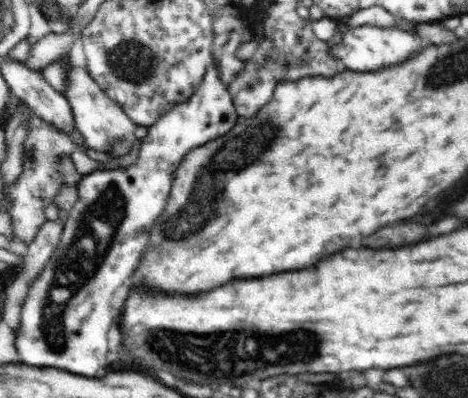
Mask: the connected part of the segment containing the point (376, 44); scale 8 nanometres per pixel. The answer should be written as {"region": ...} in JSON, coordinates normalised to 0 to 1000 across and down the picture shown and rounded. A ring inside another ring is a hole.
{"region":[[[786,60],[750,68],[748,78],[733,83],[731,108],[722,113],[705,108],[705,101],[699,108],[703,108],[703,141],[759,181],[806,181],[814,171],[857,161],[861,151],[874,151],[878,141],[887,141],[887,131],[895,131],[895,121],[902,123],[912,113],[912,103],[891,85],[850,70],[810,70]]]}

